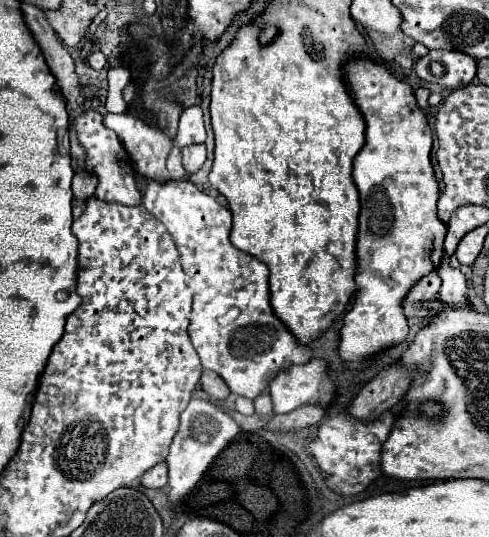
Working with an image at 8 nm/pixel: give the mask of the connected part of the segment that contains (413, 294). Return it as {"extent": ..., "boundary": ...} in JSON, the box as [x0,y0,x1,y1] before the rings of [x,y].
{"extent":[405,271,441,301],"boundary":[[[433,271],[433,273],[421,277],[419,283],[415,283],[415,285],[409,289],[405,301],[427,301],[427,299],[433,299],[433,297],[439,293],[439,287],[441,287],[441,279],[439,279],[439,275]]]}

